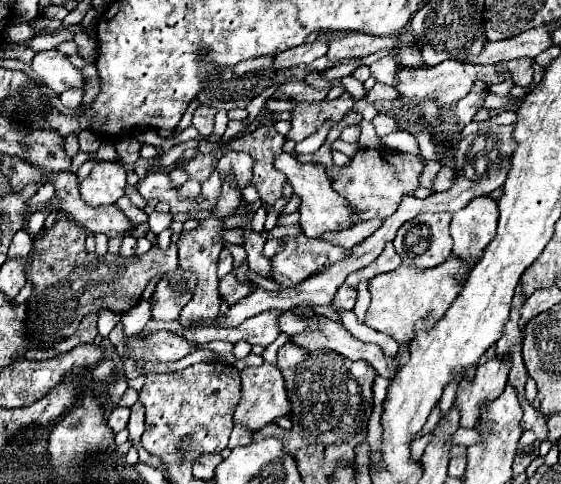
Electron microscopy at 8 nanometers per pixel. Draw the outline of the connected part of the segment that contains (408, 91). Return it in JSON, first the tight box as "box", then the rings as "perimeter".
{"box":[397,57,535,105],"perimeter":[[[523,57],[517,61],[501,61],[495,65],[475,65],[475,63],[459,63],[459,61],[443,61],[437,67],[423,67],[423,69],[399,69],[399,83],[397,83],[397,91],[401,95],[401,99],[405,103],[409,101],[419,101],[419,99],[437,99],[443,101],[447,105],[457,103],[461,97],[465,97],[469,93],[469,89],[473,87],[473,81],[489,81],[491,85],[497,85],[501,81],[505,81],[505,75],[511,75],[515,85],[527,87],[533,83],[533,69],[535,61],[531,57]]]}

